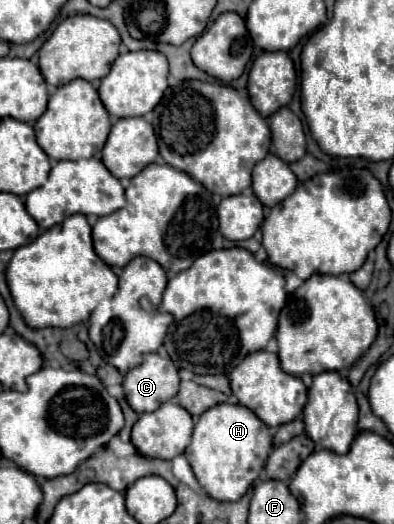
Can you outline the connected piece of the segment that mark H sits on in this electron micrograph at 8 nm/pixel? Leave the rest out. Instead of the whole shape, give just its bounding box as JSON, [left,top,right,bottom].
[186,403,272,501]

